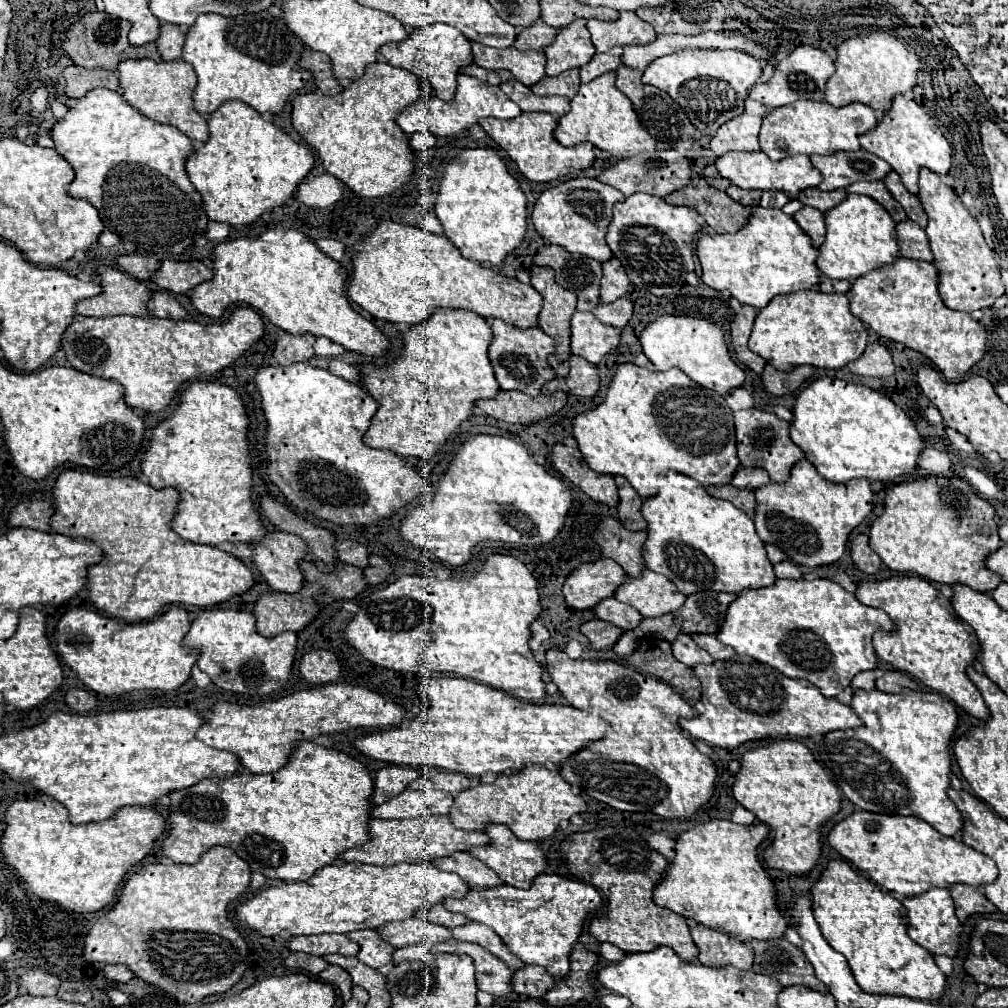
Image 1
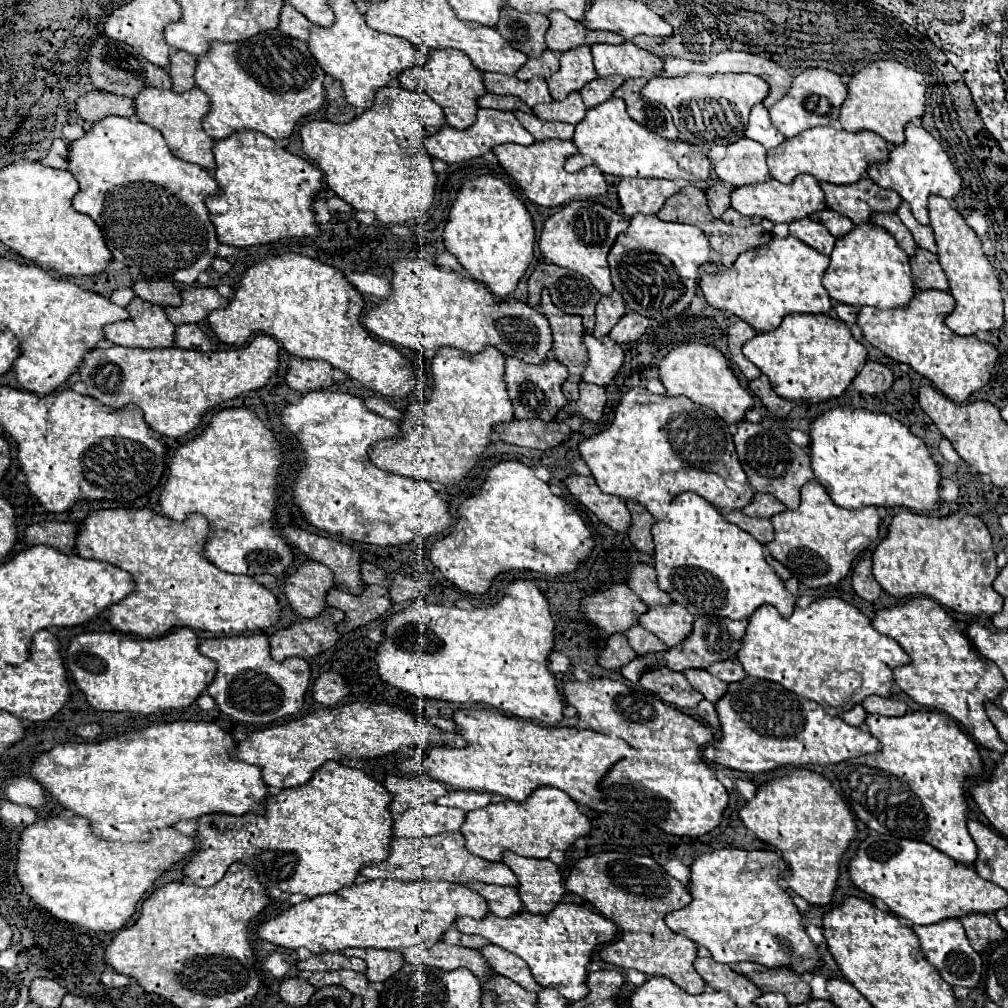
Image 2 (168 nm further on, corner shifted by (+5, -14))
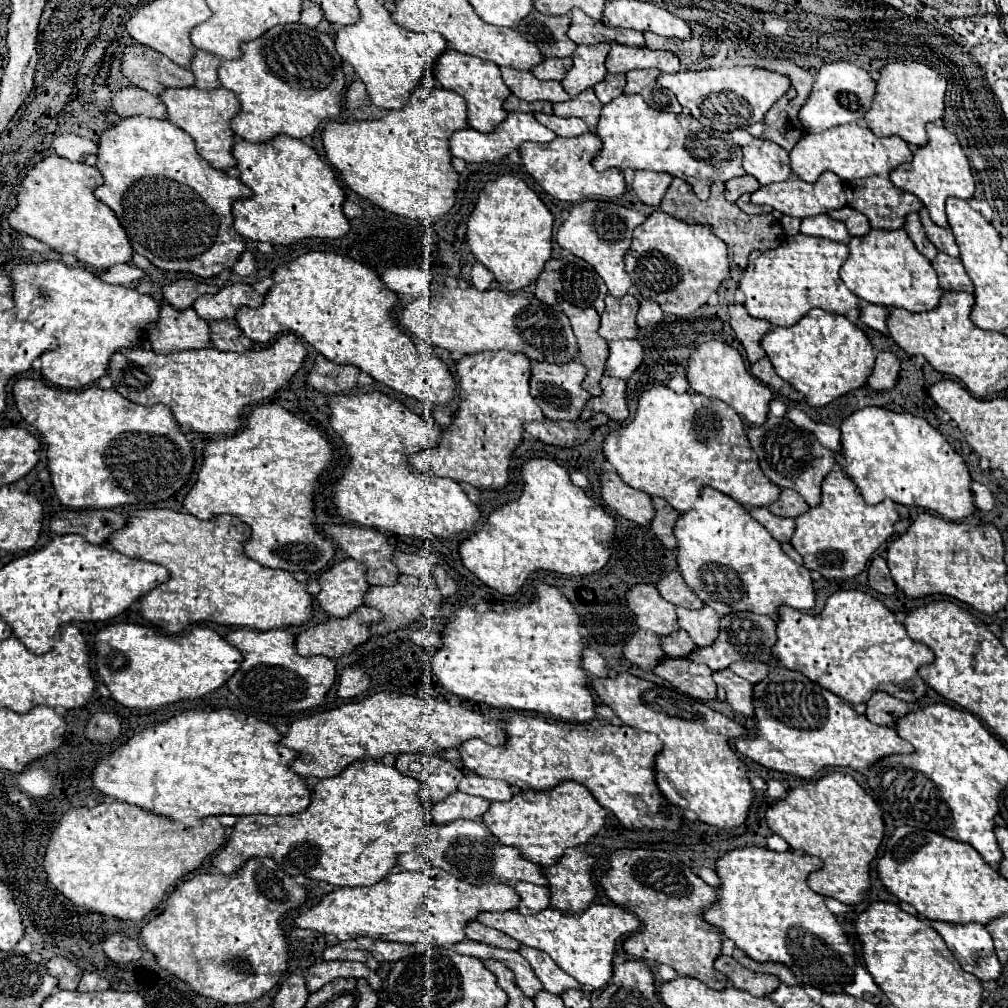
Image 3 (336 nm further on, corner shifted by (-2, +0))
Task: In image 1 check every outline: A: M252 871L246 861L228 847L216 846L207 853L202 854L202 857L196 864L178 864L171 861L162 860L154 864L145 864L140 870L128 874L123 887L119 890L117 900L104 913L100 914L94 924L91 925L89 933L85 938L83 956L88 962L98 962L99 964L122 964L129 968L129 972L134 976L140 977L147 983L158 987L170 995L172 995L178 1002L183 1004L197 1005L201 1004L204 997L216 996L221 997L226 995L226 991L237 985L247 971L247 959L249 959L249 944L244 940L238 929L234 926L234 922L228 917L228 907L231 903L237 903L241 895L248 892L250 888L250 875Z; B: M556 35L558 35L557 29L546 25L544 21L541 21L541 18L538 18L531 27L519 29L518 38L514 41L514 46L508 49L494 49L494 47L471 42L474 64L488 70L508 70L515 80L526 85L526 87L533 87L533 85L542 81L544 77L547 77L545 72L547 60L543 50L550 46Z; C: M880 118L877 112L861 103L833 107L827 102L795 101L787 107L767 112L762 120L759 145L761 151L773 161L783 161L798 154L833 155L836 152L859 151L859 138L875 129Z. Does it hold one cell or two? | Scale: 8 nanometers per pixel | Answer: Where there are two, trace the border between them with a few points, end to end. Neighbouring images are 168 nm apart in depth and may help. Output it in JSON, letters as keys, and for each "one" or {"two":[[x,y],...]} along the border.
{"A":"one","B":{"two":[[513,46],[522,51],[538,50],[542,52]]},"C":"one"}

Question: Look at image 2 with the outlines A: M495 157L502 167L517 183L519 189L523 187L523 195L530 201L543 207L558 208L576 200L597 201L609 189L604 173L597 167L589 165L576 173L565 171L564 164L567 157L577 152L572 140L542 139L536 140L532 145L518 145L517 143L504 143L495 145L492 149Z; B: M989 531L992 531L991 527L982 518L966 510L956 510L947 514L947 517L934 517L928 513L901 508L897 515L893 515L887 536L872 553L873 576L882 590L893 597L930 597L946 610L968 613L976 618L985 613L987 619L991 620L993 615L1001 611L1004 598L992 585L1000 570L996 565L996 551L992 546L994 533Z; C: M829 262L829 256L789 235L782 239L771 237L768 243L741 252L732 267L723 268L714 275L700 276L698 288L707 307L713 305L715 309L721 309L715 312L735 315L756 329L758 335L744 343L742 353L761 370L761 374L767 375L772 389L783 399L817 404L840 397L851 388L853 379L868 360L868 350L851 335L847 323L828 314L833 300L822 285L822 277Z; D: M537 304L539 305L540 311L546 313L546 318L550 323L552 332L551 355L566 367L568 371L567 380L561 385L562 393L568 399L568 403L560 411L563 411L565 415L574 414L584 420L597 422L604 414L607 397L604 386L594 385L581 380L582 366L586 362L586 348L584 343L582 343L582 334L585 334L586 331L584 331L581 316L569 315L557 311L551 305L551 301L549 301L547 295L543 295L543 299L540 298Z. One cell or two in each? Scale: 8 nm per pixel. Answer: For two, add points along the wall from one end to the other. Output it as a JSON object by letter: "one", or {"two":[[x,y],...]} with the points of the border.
{"A":"one","B":"one","C":{"two":[[827,314],[820,312],[792,312],[787,314],[775,328],[758,332]]},"D":{"two":[[581,380],[577,384],[577,397],[574,400],[568,401]]}}

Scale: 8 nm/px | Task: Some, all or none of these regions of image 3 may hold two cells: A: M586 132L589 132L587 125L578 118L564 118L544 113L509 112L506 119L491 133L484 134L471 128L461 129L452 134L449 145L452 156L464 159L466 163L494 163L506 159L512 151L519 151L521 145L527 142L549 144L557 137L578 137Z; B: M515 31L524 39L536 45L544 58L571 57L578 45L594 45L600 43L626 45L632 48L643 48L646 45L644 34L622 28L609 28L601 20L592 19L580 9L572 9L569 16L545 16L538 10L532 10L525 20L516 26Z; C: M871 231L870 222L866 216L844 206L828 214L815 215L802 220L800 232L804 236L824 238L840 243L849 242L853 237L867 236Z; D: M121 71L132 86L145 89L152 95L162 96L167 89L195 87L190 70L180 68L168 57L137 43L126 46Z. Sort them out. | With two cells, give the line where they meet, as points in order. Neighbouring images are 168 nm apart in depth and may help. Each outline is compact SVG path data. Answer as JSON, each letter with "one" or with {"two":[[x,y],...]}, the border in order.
{"A":{"two":[[534,114],[533,116],[537,120],[557,136]]},"B":{"two":[[569,16],[570,23],[566,33],[576,45]]},"C":{"two":[[827,214],[835,220],[839,220],[846,227],[851,237]]},"D":"one"}

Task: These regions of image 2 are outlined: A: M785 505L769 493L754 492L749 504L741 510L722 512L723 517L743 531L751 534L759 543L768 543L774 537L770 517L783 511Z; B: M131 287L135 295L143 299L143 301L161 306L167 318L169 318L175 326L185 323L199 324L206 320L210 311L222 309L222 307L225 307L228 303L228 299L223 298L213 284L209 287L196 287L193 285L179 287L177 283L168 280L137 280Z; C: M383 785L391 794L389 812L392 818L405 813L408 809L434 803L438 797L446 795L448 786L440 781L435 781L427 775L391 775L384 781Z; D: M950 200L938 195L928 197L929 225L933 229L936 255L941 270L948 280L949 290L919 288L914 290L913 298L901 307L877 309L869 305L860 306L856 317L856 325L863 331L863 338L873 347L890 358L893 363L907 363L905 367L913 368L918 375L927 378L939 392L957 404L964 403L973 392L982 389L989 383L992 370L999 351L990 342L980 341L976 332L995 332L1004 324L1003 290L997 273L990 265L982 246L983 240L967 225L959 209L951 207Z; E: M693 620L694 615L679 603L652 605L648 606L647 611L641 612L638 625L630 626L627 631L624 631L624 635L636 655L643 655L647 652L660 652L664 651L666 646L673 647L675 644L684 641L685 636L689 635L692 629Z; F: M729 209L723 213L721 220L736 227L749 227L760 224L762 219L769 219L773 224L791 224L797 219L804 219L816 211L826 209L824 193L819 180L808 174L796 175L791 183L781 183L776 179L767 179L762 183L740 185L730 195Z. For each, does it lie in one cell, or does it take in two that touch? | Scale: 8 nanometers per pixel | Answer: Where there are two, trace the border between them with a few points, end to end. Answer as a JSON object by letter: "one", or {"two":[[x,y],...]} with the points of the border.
{"A":{"two":[[739,510],[749,516],[769,518]]},"B":{"two":[[179,287],[180,302],[175,305],[167,304],[163,308]]},"C":"one","D":{"two":[[948,291],[953,300],[953,308],[944,317],[943,321],[958,334],[974,334]]},"E":{"two":[[638,625],[640,624],[655,634],[666,645]]},"F":{"two":[[730,206],[743,215],[757,215],[762,218]]}}

